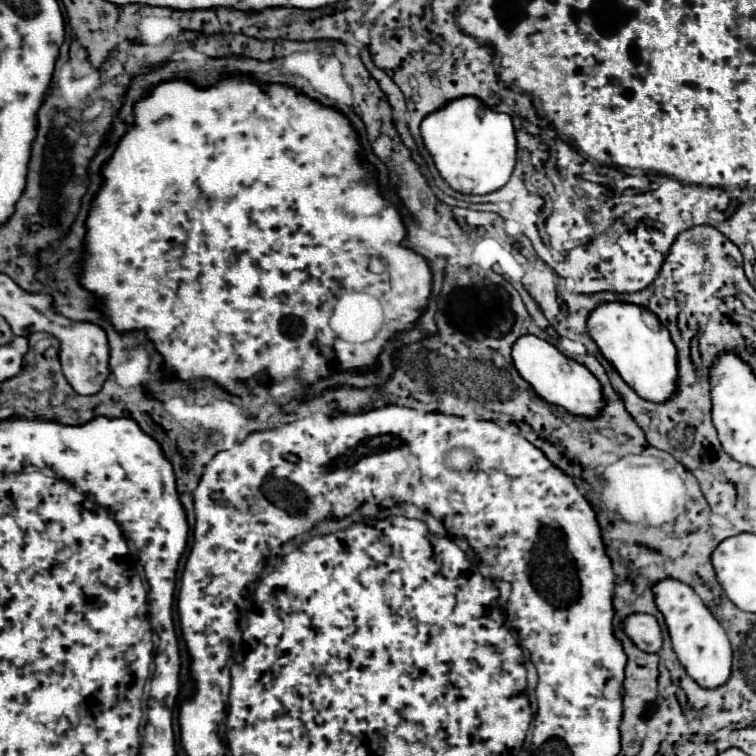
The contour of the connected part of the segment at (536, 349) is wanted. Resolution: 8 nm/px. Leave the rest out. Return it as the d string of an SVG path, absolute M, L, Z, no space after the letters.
M525 335L517 339L513 345L513 363L521 377L525 377L525 381L533 385L539 397L543 397L547 403L567 409L571 415L595 419L605 409L605 397L599 379L585 365L569 359L549 341L535 335Z

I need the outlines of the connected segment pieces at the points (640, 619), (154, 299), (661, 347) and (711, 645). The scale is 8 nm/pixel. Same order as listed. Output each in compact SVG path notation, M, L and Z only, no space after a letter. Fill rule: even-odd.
M635 613L625 619L625 633L633 639L639 649L645 653L657 653L663 645L663 635L657 619L653 615Z
M223 77L217 85L209 89L197 89L185 79L165 81L157 85L151 97L139 101L133 109L135 113L135 129L129 129L123 141L117 145L113 157L103 169L103 177L107 179L101 191L97 193L91 213L87 217L87 241L85 251L87 257L83 261L83 277L81 285L97 295L99 307L109 315L113 327L117 331L133 331L141 329L155 343L157 351L165 357L167 371L173 371L179 379L211 379L223 385L229 391L237 389L241 395L241 387L249 379L257 379L261 383L281 383L283 379L299 373L303 383L315 383L329 375L331 359L339 361L341 369L363 371L377 361L385 341L389 341L397 331L405 331L411 327L415 317L421 315L421 301L415 295L423 293L423 287L417 283L395 285L395 277L431 277L429 267L421 255L407 249L401 241L405 239L405 229L401 215L393 205L389 205L381 195L379 187L365 185L365 177L371 177L371 165L359 163L359 139L349 121L335 109L323 107L317 101L311 101L305 95L295 93L285 85L261 85L251 79L233 79ZM377 255L387 265L385 275L375 275L369 271L369 257ZM361 291L377 297L385 309L385 321L381 333L373 341L367 343L347 343L333 333L329 327L329 317L333 315L333 305L343 293Z
M605 303L593 309L587 325L589 335L599 345L603 357L639 397L653 403L665 403L677 393L677 347L665 325L661 325L649 309L633 303Z
M675 579L659 581L653 587L653 591L655 591L655 603L665 617L665 623L673 641L673 649L681 665L685 667L687 675L705 689L717 689L725 685L731 677L733 649L721 623L711 615L711 611L705 607L699 595L681 581L675 581Z

